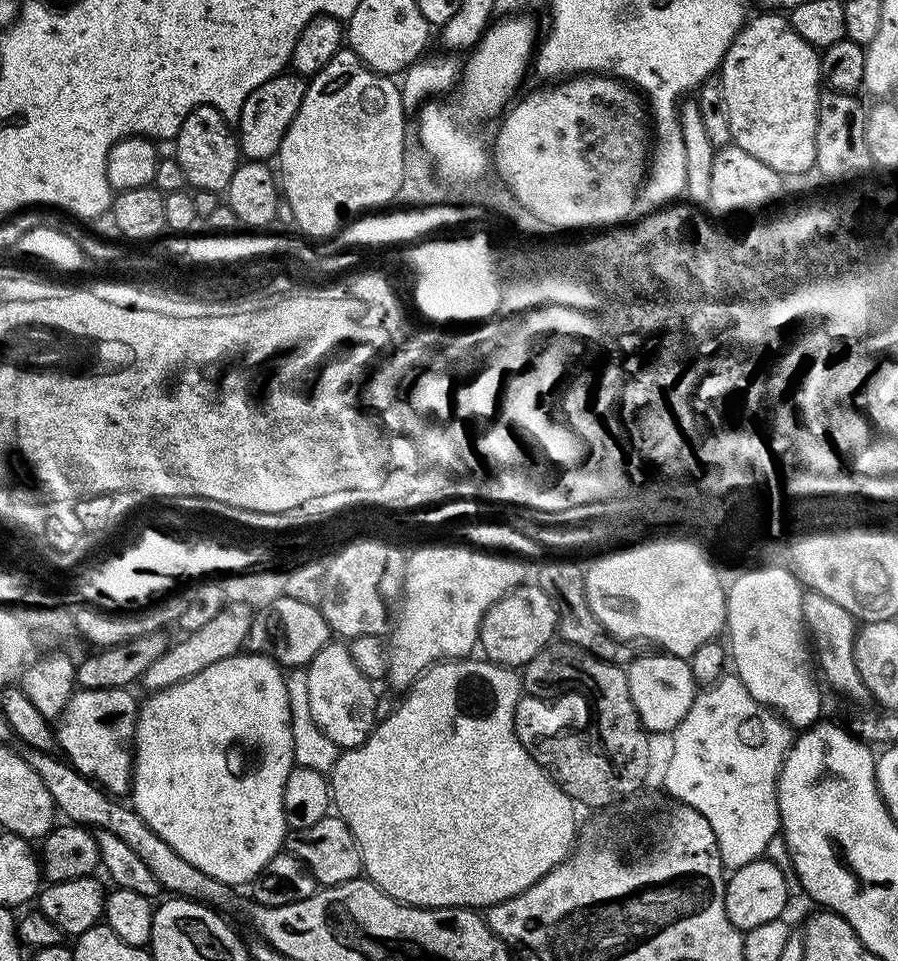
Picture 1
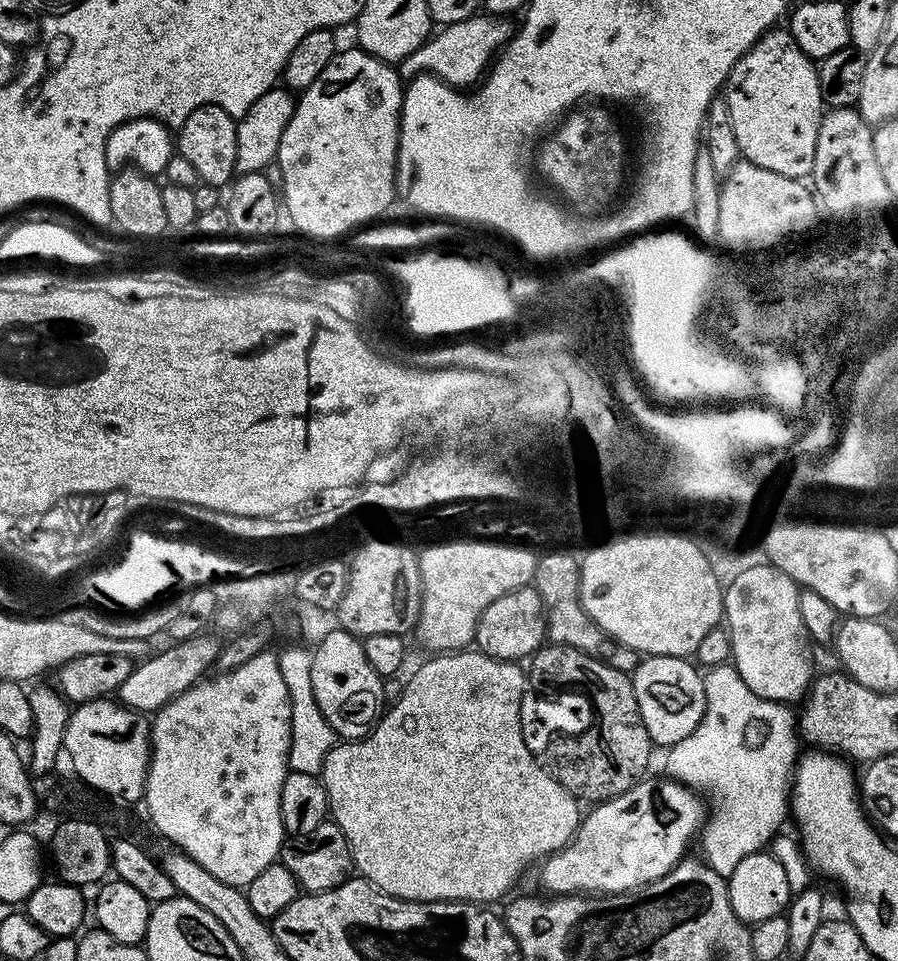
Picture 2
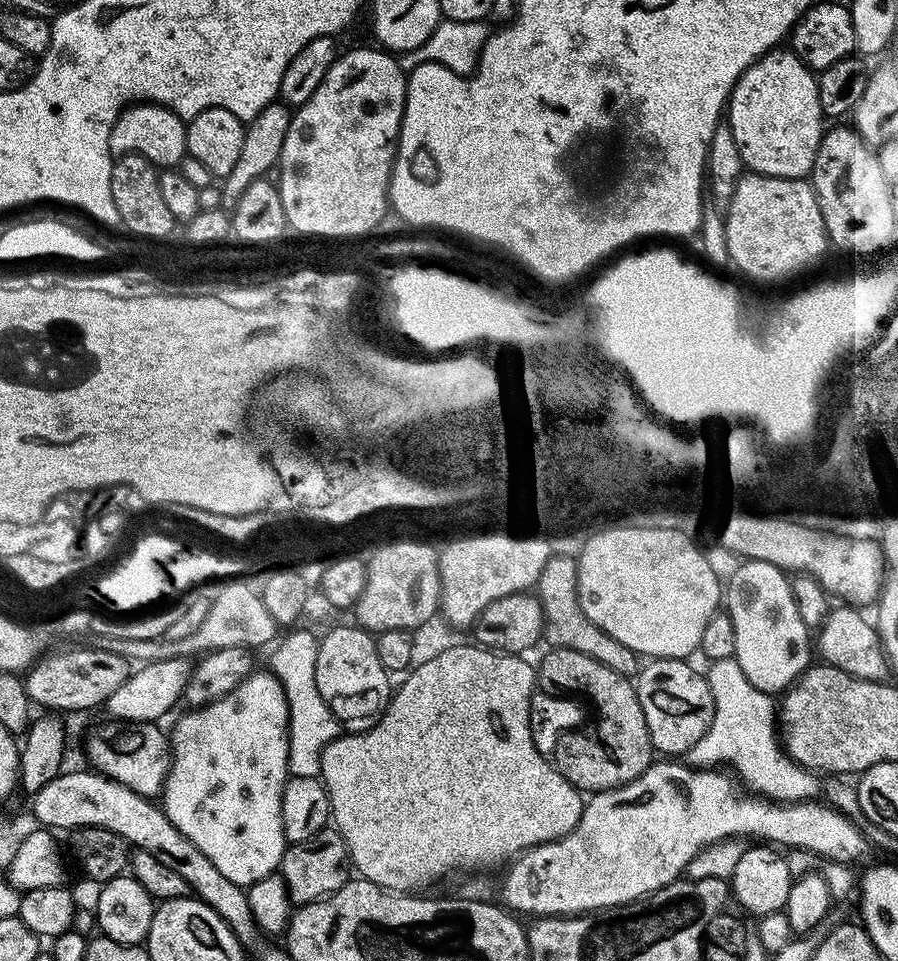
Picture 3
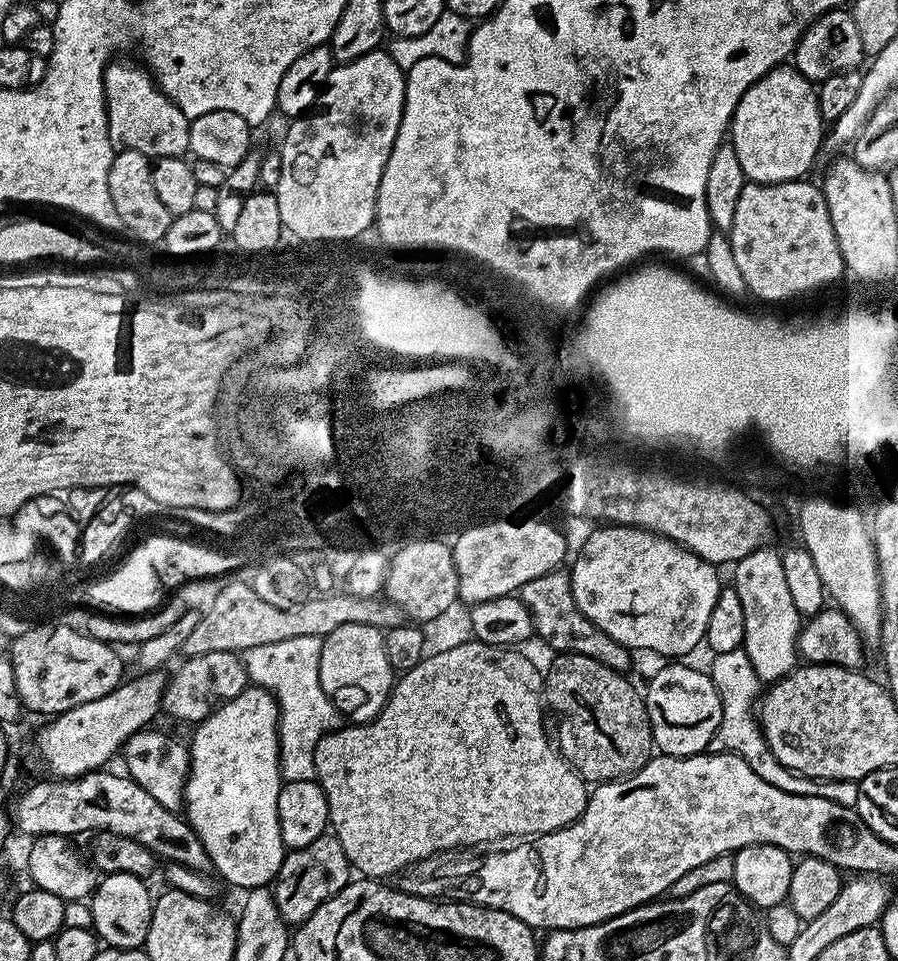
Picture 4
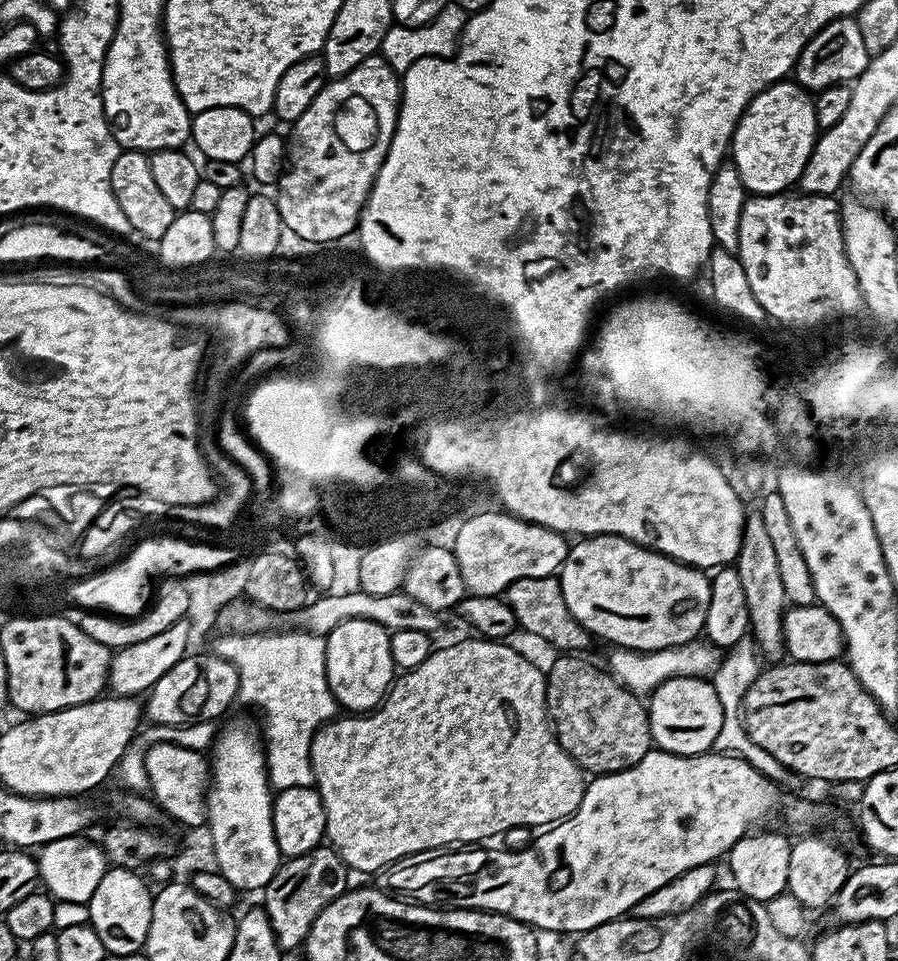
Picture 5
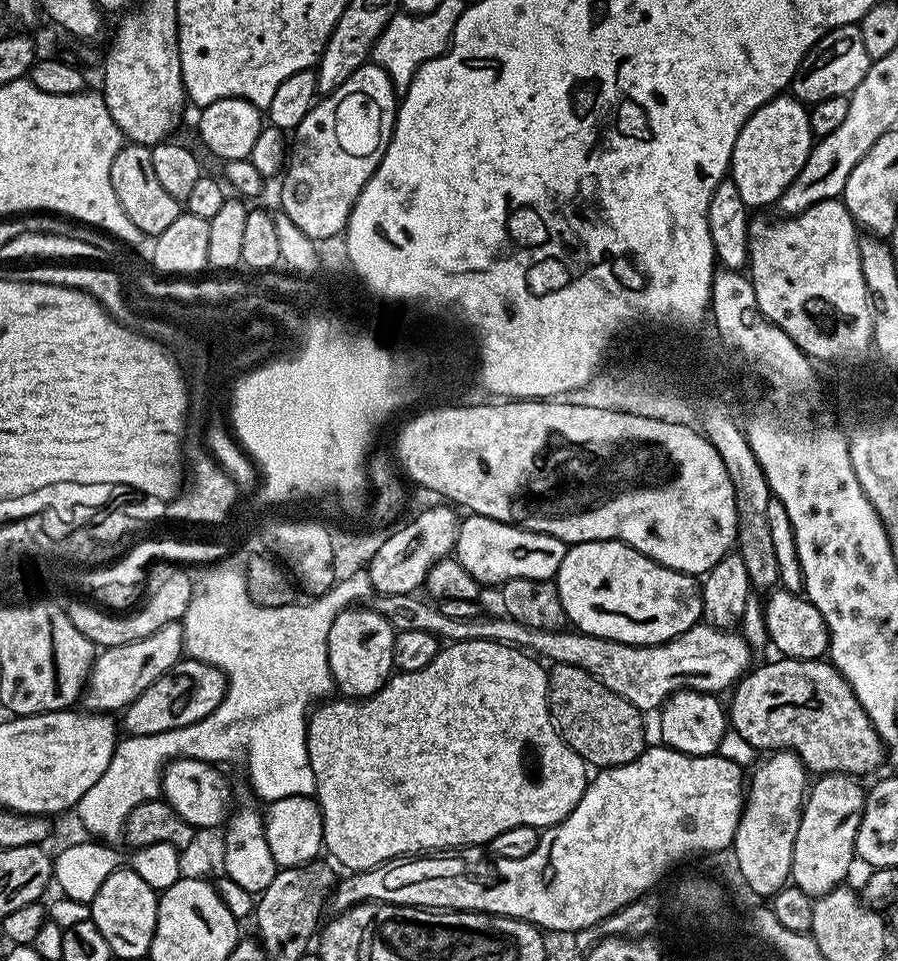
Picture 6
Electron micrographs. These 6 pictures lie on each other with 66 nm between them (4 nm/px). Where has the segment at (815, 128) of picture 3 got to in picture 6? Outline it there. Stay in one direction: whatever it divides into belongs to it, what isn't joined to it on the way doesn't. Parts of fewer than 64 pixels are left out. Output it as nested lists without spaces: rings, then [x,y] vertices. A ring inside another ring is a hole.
[[[781,94],[766,102],[742,126],[734,142],[730,178],[750,210],[775,205],[780,195],[794,182],[812,152],[814,137],[808,121],[808,108],[791,94]]]

